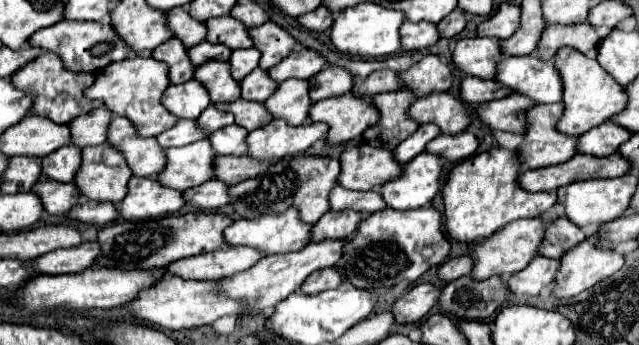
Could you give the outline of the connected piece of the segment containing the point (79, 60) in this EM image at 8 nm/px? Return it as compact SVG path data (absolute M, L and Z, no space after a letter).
M61 20L59 24L53 24L51 28L41 28L39 32L35 32L35 36L31 36L29 44L33 48L43 48L47 52L59 54L59 58L63 60L63 64L69 72L97 72L97 70L109 66L111 62L135 56L125 46L125 42L113 32L113 28L109 24L99 24L99 22Z

